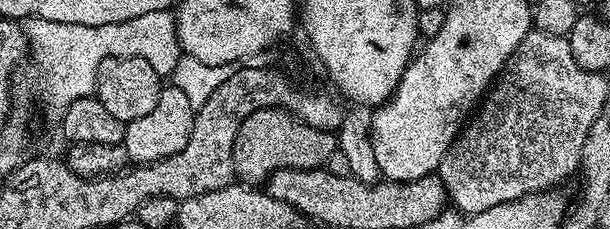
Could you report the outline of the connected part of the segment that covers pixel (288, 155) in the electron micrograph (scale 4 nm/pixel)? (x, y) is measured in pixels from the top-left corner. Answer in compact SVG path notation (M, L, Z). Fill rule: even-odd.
M263 108L242 126L238 126L238 138L234 138L232 171L237 181L249 186L260 186L268 175L280 168L323 168L330 154L337 152L337 133L306 126L296 116L282 108Z

